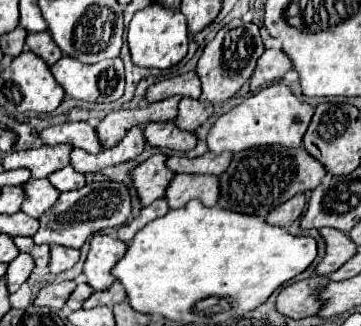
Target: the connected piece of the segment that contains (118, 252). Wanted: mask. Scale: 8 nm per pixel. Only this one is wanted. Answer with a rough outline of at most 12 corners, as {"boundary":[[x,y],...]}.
{"boundary":[[103,233],[91,239],[83,273],[95,291],[115,283],[111,269],[127,243]]}

